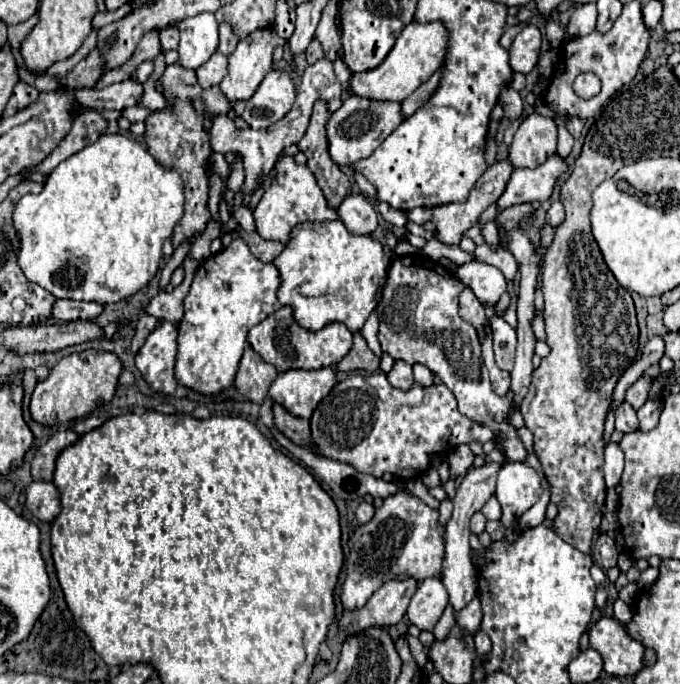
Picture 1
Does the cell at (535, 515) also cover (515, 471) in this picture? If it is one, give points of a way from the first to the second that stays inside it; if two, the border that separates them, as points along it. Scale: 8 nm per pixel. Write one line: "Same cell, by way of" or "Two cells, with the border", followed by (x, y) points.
Two cells, with the border (520, 524), (521, 517), (540, 499), (543, 490), (541, 477)

